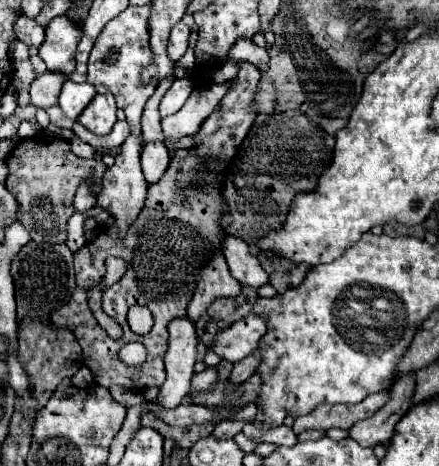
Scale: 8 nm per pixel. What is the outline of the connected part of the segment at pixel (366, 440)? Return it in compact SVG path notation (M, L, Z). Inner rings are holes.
M414 373L402 375L392 385L392 397L390 397L390 401L382 409L378 409L376 415L372 415L372 417L356 423L348 431L350 433L350 439L354 439L362 447L376 447L376 445L388 443L390 437L394 435L396 423L412 407L412 401L410 401L410 395L408 393L414 393L414 385L416 385Z

